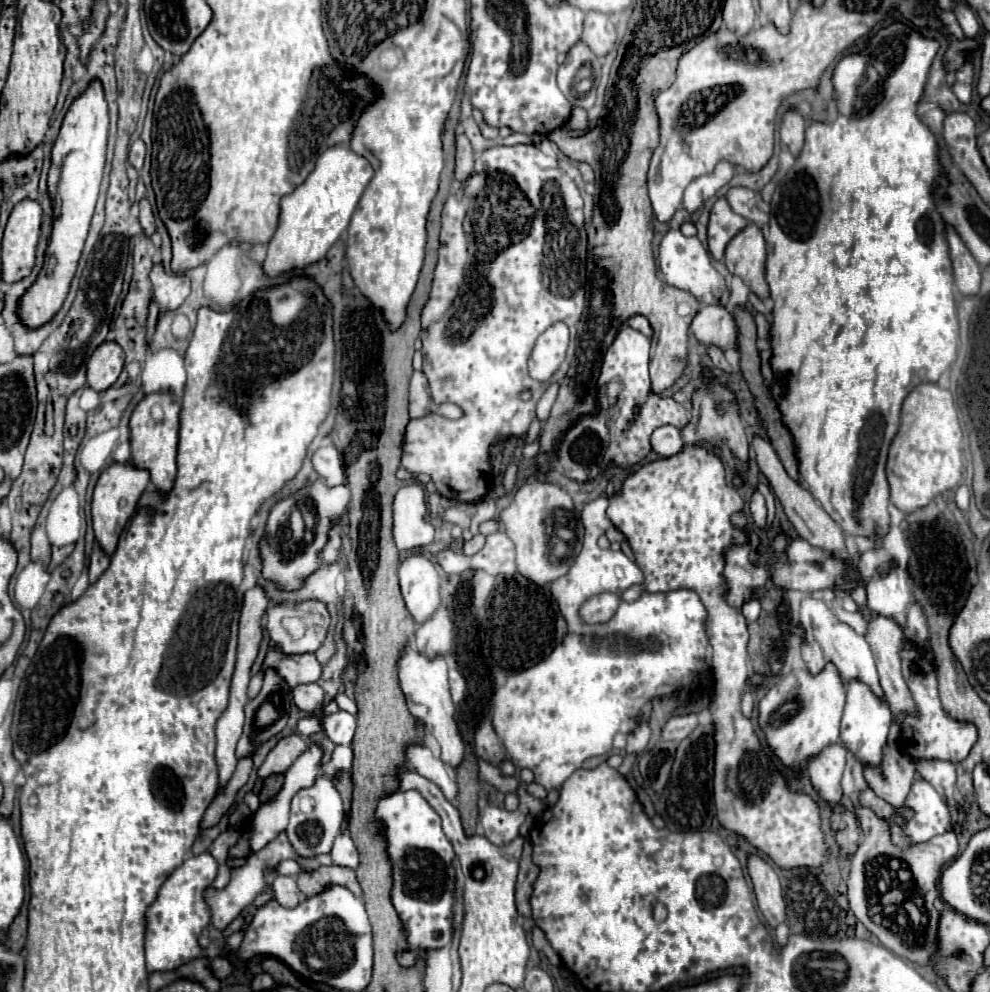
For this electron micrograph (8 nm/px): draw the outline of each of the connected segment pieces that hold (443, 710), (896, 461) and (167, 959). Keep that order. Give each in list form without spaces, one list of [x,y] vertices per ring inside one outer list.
[[[413,644],[403,648],[403,656],[399,660],[399,678],[401,678],[401,688],[403,694],[407,698],[407,706],[409,712],[425,726],[425,730],[429,730],[435,740],[441,746],[441,760],[451,766],[457,768],[463,760],[465,754],[465,744],[459,732],[459,726],[455,722],[455,704],[451,700],[451,692],[449,692],[449,682],[447,682],[447,664],[445,658],[435,658],[435,660],[427,660],[425,656],[421,656]]]
[[[919,384],[903,402],[901,426],[889,448],[887,480],[891,486],[891,502],[901,512],[915,512],[941,492],[955,488],[961,480],[961,468],[961,426],[955,400],[949,390],[937,384]]]
[[[203,852],[199,856],[189,856],[185,862],[175,868],[175,872],[163,882],[163,886],[157,892],[155,902],[147,908],[145,916],[145,958],[147,958],[147,970],[151,972],[167,972],[175,970],[181,964],[187,964],[203,954],[199,948],[199,934],[209,924],[209,908],[205,904],[203,892],[211,882],[215,880],[217,864],[209,852]]]

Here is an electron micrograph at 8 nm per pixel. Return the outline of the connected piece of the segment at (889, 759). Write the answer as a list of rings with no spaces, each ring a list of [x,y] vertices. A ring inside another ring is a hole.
[[[885,748],[885,758],[879,768],[865,768],[865,778],[873,792],[895,808],[895,814],[903,820],[913,816],[911,808],[905,806],[907,794],[915,780],[915,762],[905,756],[899,748]]]

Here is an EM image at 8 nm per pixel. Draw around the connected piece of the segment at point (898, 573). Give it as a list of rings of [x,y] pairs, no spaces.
[[[891,568],[885,576],[873,576],[867,584],[867,604],[875,616],[895,620],[899,628],[907,626],[907,608],[911,604],[911,588],[903,568]]]

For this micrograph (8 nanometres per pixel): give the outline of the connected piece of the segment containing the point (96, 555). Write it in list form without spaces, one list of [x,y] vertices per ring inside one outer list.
[[[95,544],[93,552],[91,552],[91,558],[89,558],[89,582],[93,584],[109,566],[109,556]]]

